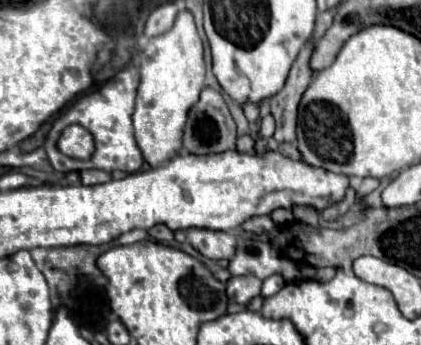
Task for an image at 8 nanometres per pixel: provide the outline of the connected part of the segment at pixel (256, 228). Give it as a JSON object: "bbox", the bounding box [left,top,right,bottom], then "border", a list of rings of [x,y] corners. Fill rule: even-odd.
{"bbox":[241,215,275,233],"border":[[[259,215],[259,217],[251,217],[241,225],[245,231],[253,231],[253,233],[265,233],[275,229],[275,223],[267,217],[267,215]]]}

